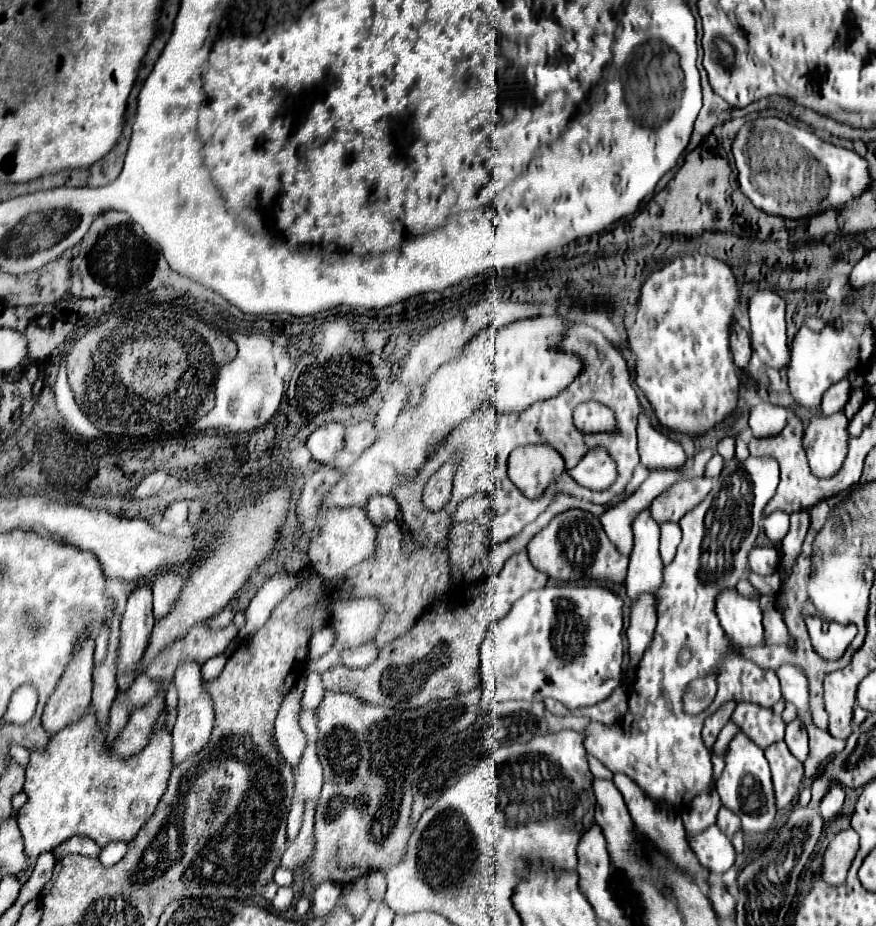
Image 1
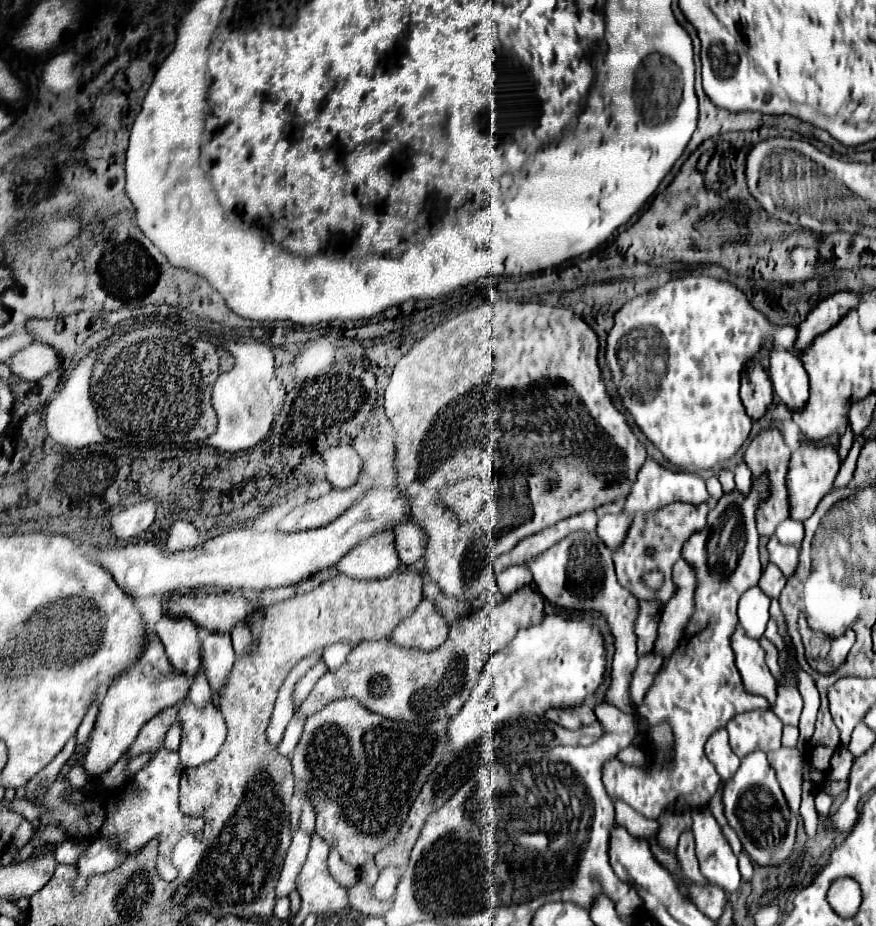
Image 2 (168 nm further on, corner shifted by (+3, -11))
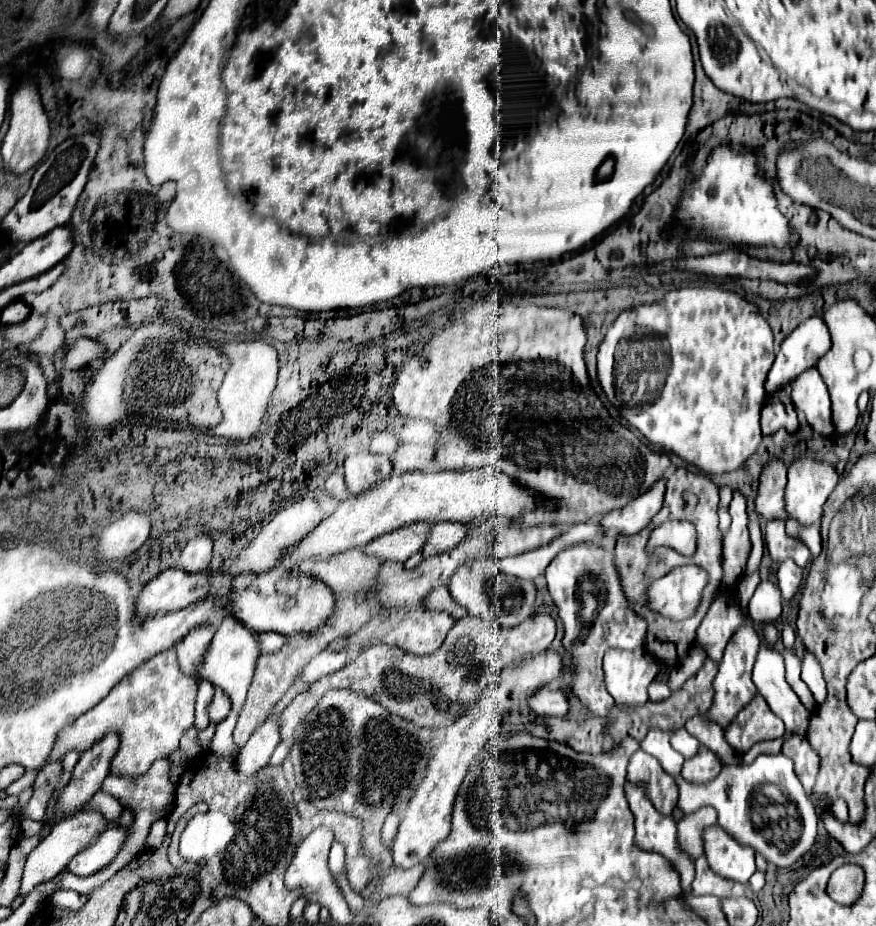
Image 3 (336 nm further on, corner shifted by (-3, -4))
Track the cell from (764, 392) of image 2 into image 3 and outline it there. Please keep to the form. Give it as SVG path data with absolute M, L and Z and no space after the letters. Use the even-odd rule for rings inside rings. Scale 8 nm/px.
M779 389L779 393L771 393L771 397L765 395L765 403L761 409L761 429L763 435L773 435L779 429L787 429L789 433L799 429L795 407L785 389Z

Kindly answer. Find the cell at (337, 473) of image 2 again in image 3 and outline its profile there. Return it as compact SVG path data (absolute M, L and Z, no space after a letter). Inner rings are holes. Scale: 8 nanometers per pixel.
M355 453L345 457L345 485L357 495L371 485L383 481L391 475L391 461L387 455L371 455L371 453Z

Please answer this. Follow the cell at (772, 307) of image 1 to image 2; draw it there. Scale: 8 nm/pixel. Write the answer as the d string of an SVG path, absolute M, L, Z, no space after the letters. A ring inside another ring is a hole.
M773 350L769 360L769 376L775 388L775 394L789 410L805 408L809 400L809 376L789 350Z

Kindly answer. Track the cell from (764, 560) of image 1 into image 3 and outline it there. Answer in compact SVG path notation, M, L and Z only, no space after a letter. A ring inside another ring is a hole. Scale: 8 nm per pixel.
M791 559L783 561L777 571L777 585L781 589L781 597L791 599L801 589L801 583L803 583L803 569L797 567L795 561Z

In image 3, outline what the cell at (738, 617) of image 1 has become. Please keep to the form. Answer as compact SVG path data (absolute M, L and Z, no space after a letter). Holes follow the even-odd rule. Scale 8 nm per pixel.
M761 645L757 661L753 667L753 683L757 691L765 697L771 711L783 719L787 729L797 731L799 735L807 733L809 711L801 705L799 697L785 681L783 657L775 647Z

